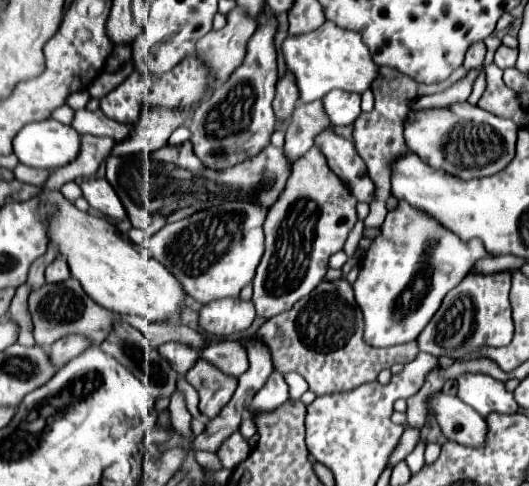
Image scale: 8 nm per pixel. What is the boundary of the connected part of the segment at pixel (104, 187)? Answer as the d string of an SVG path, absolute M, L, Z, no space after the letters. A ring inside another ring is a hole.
M85 179L81 181L81 191L95 211L109 219L127 219L127 213L123 213L123 205L107 179Z

